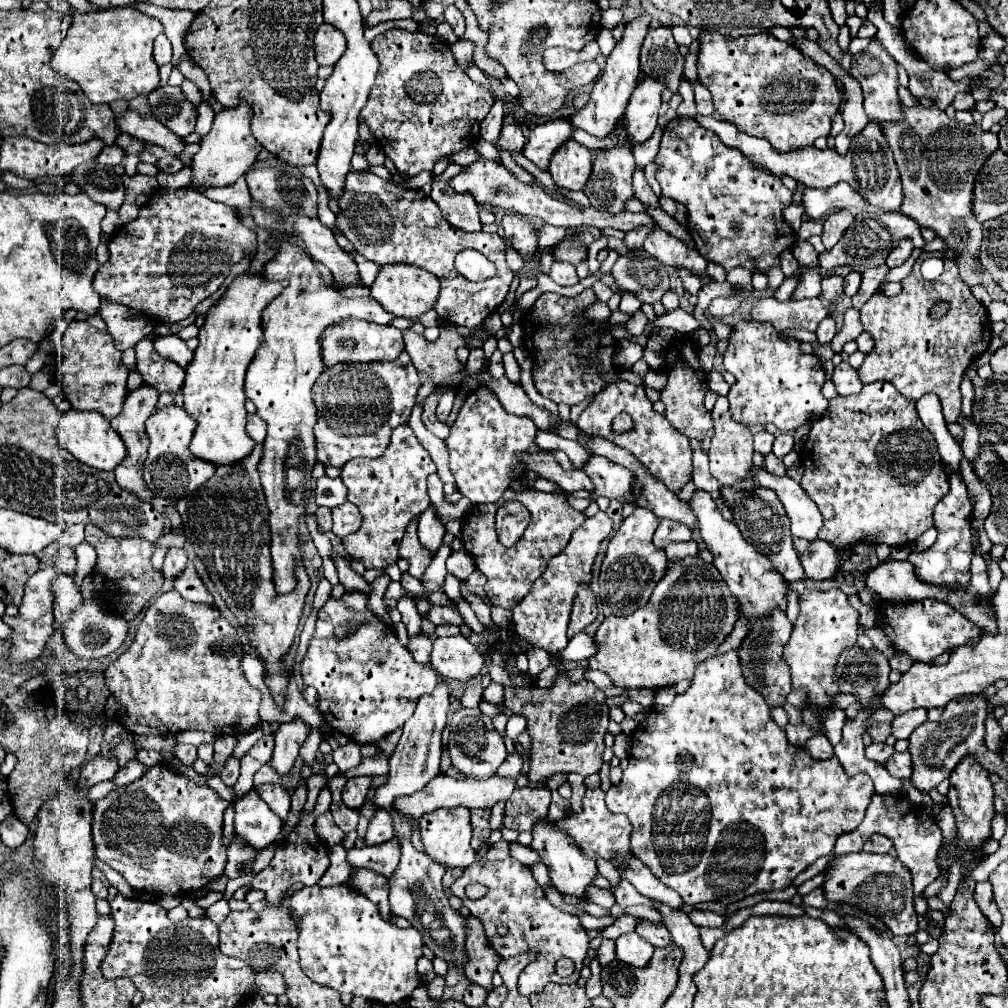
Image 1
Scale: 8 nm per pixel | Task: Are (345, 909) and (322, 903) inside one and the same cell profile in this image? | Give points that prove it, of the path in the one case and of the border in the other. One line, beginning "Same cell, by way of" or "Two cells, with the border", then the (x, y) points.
Same cell, by way of (333, 904)

